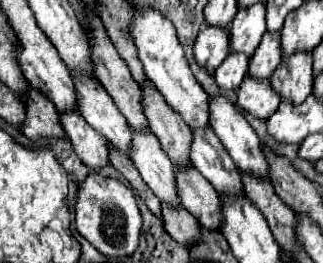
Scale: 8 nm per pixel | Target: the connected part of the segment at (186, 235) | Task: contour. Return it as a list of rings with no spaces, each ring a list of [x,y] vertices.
[[[161,202],[161,214],[163,214],[165,230],[179,244],[187,244],[187,242],[197,242],[199,240],[197,218],[193,218],[181,204],[179,204],[179,208],[171,208],[165,202]]]

